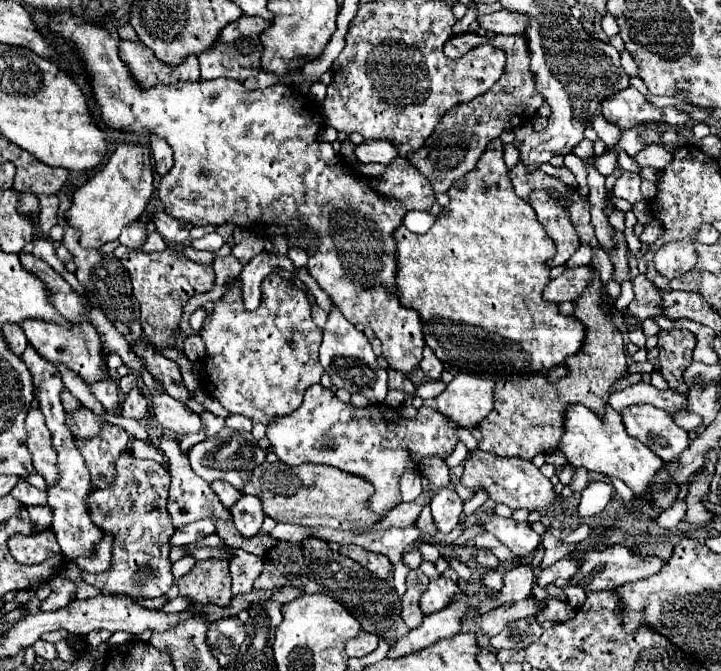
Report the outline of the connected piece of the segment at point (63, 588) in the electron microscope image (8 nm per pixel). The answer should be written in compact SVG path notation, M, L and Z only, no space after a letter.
M62 574L54 575L47 585L51 589L51 595L41 603L41 611L55 611L65 605L69 605L75 599L75 585L73 581L65 579Z

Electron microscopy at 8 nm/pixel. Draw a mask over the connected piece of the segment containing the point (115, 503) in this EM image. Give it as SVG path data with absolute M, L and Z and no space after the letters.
M125 451L117 459L115 469L115 485L107 489L97 489L89 495L89 515L93 517L93 523L115 535L111 567L109 571L99 575L91 575L85 571L81 573L81 579L89 585L99 587L101 593L127 595L131 599L161 597L173 585L169 539L175 533L175 529L167 513L169 471L155 461L135 459L131 451Z

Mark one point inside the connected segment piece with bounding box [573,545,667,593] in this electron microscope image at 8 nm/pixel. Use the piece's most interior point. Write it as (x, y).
(616, 565)

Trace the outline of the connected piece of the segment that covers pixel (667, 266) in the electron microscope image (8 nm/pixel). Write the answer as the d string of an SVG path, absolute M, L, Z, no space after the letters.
M677 239L665 243L655 251L653 267L667 279L675 279L685 271L691 271L697 263L697 253L691 239Z

